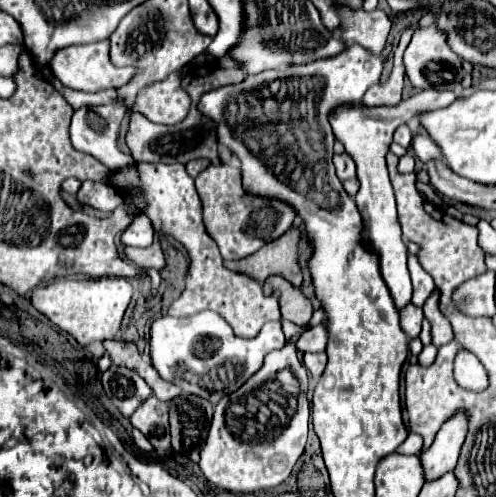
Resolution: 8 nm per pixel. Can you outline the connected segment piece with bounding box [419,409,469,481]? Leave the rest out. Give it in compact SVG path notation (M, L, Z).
M463 409L455 411L455 415L451 415L439 429L433 445L419 455L425 467L427 481L445 475L457 465L463 441L467 437L467 425L469 425L467 411Z

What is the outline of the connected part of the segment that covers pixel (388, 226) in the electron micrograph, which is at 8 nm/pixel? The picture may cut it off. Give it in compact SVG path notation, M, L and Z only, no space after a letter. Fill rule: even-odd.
M421 91L421 93L401 101L395 107L365 107L363 103L355 103L355 105L339 105L329 113L329 123L333 127L335 139L339 139L345 145L345 151L357 163L357 177L361 181L361 189L355 197L355 203L357 203L361 223L363 223L359 243L363 243L365 249L375 251L375 255L379 255L381 277L383 277L397 309L403 309L411 303L413 287L411 287L409 269L407 269L407 245L401 239L401 225L397 219L395 195L393 195L393 187L389 183L385 155L389 153L393 133L401 123L409 123L413 117L421 115L423 111L427 113L427 111L447 107L455 99L457 99L457 95L451 91Z

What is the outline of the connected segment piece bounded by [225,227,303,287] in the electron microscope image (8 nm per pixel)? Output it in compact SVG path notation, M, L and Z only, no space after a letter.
M291 227L279 239L267 243L267 247L261 247L255 255L237 261L225 261L225 267L247 273L253 279L259 279L259 283L263 283L271 275L281 275L295 287L299 287L303 283L299 267L299 241L301 231L297 227Z

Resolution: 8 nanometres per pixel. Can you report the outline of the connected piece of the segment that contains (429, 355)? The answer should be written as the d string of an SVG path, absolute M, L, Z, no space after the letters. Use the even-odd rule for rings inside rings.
M431 343L423 346L421 353L418 356L418 363L424 367L430 366L437 355L437 348Z

